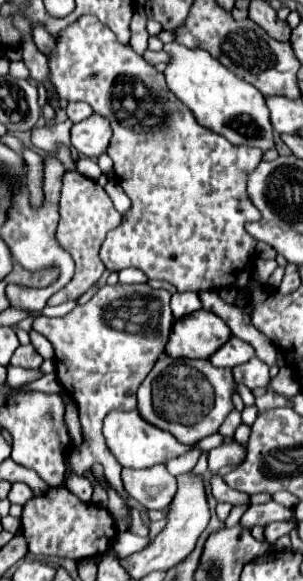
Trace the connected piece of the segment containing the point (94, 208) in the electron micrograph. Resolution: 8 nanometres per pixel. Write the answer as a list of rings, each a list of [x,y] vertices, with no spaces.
[[[67,171],[63,177],[61,201],[59,201],[59,227],[57,227],[57,241],[71,253],[75,259],[75,277],[67,287],[57,291],[49,297],[47,305],[61,305],[65,301],[77,299],[87,293],[99,277],[105,273],[105,265],[99,259],[99,247],[105,241],[107,231],[113,229],[121,221],[121,213],[113,207],[105,189],[97,183],[81,175],[79,171]]]

